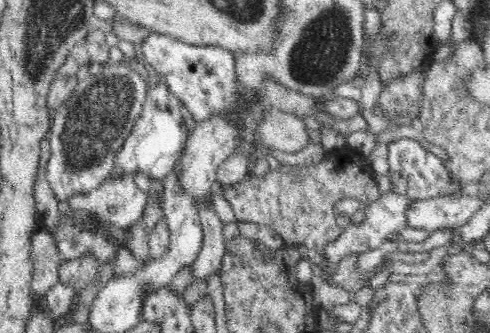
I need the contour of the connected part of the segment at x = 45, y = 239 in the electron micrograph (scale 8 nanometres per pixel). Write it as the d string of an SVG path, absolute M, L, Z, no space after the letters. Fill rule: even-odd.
M36 227L31 241L31 289L35 297L42 301L47 291L59 282L59 269L67 259L59 254L51 229Z

